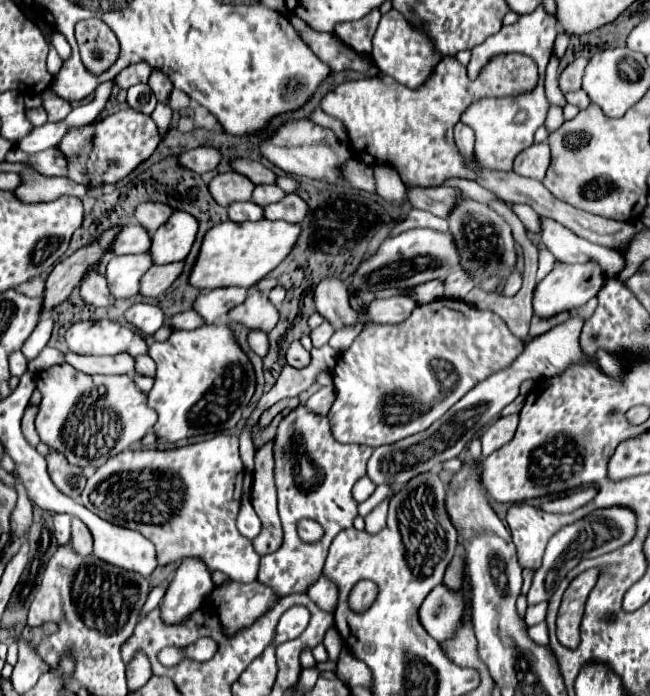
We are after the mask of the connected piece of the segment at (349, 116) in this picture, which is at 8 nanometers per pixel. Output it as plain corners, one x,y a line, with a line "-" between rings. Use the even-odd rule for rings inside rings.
503,53
499,57
491,57
491,61
487,61
487,65
481,69
481,73
475,81
467,79
465,67
455,57
443,57
437,63
437,67
431,71
431,77
415,89
409,89
409,87
397,83
389,75
377,75
377,77
359,79
359,81
345,81
321,99
321,109
327,115
339,119
347,127
349,133
363,133
361,147
355,147
355,143
351,143
351,149
355,151
355,157
359,161
363,161
369,167
375,163
393,167
405,185
431,187
431,185
441,185
449,177
475,179
475,175
471,175
469,171
465,173
461,153
453,141
453,127
459,121
461,113
471,105
471,101
475,101
479,97
519,95
523,91
533,89
535,83
537,83
537,65
527,55

